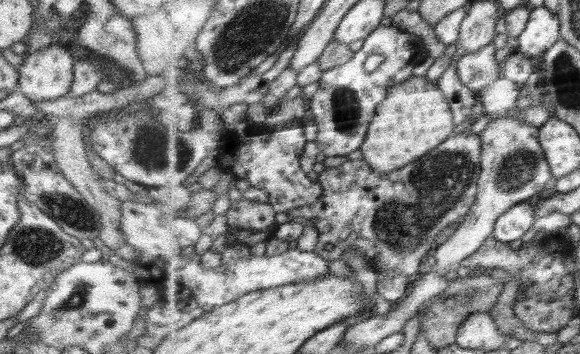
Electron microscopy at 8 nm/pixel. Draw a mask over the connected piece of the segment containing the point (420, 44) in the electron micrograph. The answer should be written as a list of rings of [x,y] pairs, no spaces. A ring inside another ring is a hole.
[[[393,23],[376,29],[349,63],[326,71],[320,88],[309,100],[310,114],[319,125],[317,140],[322,151],[331,157],[347,156],[359,151],[365,145],[379,106],[389,98],[392,88],[413,79],[417,75],[417,67],[421,67],[429,56],[428,43],[420,33],[405,31]],[[376,53],[386,55],[386,62],[377,71],[369,72],[366,63]]]

